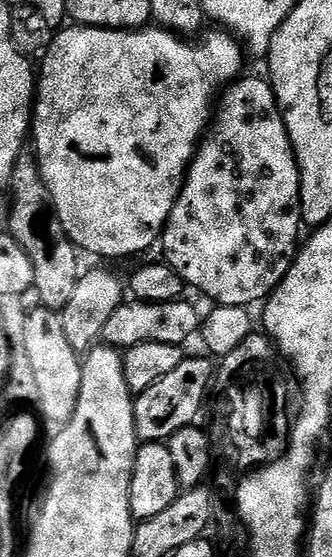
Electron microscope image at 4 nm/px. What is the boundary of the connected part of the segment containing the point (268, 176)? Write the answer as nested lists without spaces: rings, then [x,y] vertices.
[[[241,76],[231,83],[219,95],[218,105],[214,110],[214,117],[210,123],[210,129],[203,135],[202,141],[196,151],[195,158],[188,165],[188,175],[184,177],[184,186],[180,189],[178,200],[170,212],[167,224],[164,225],[162,235],[162,247],[164,246],[163,257],[168,265],[178,272],[178,276],[189,287],[201,290],[217,306],[247,306],[251,307],[252,302],[263,303],[268,295],[276,289],[276,285],[290,272],[292,261],[297,256],[298,247],[302,242],[302,219],[300,216],[300,169],[296,163],[296,153],[292,147],[292,141],[288,135],[288,129],[284,123],[284,117],[280,111],[278,100],[274,96],[274,88],[267,77],[247,78]]]

